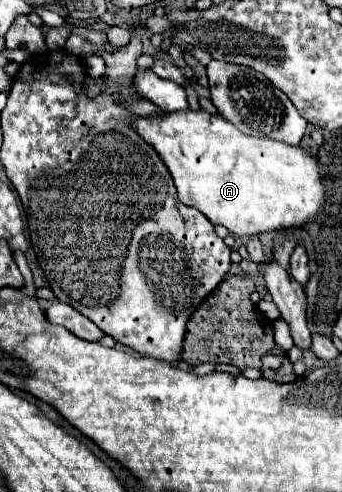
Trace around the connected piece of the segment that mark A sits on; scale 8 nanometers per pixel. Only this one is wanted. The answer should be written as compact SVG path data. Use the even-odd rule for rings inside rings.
M190 108L136 118L134 130L166 164L180 202L200 210L212 224L222 224L232 234L252 236L302 228L322 208L324 186L318 160L300 146L242 134L222 116Z

